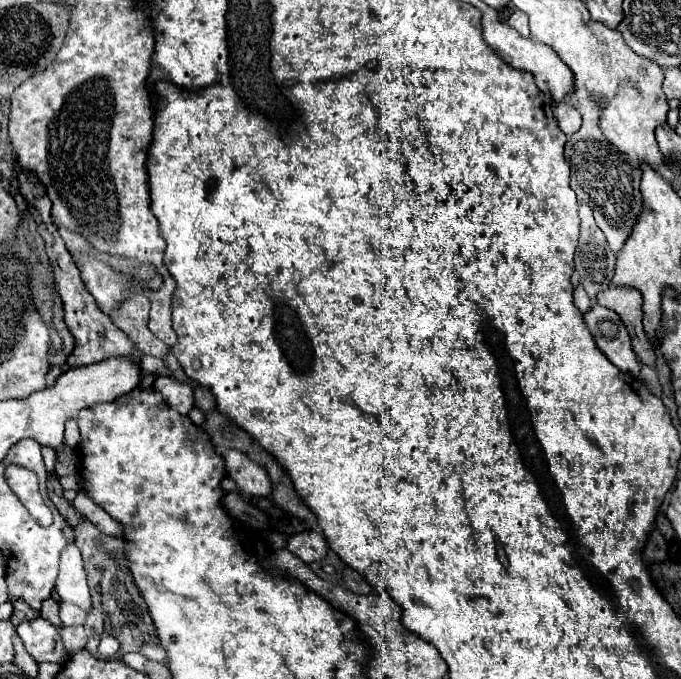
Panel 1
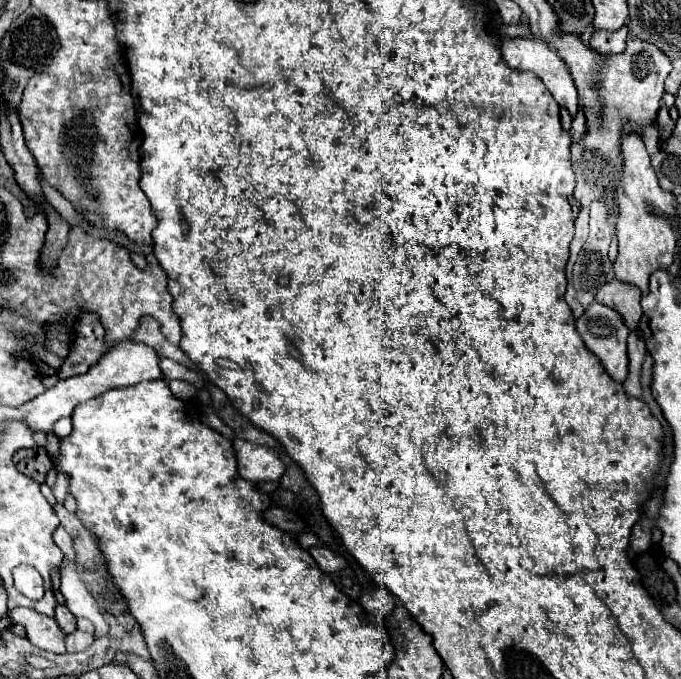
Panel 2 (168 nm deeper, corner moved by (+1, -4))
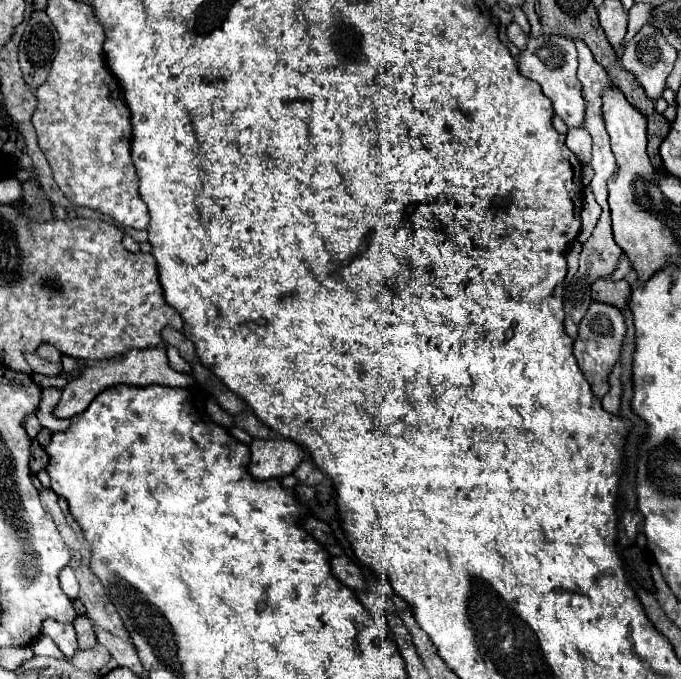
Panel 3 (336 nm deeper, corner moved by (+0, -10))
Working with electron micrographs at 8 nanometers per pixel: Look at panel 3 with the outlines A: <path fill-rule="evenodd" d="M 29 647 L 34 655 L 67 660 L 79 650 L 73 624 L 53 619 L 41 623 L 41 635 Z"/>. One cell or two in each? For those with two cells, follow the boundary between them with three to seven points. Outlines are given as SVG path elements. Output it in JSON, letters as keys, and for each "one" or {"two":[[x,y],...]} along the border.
{"A":{"two":[[41,635],[46,635],[65,658]]}}

